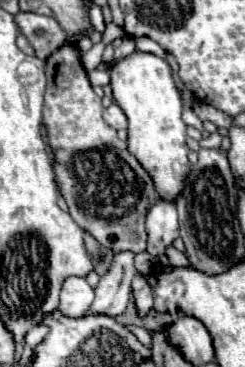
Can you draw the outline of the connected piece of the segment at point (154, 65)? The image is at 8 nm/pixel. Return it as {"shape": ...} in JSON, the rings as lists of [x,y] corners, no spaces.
{"shape":[[[136,50],[114,64],[110,78],[114,102],[128,118],[128,150],[150,174],[158,194],[166,200],[174,200],[184,186],[190,162],[186,146],[186,124],[182,122],[182,98],[174,84],[170,64],[156,54]]]}

